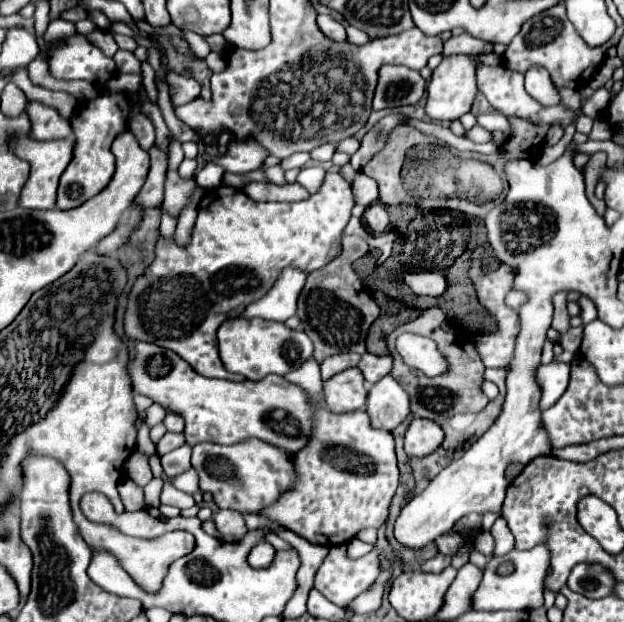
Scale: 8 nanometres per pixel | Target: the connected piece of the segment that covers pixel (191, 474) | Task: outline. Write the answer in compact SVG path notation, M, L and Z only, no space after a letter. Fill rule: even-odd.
M191 467L188 471L178 475L176 479L170 479L170 483L184 493L194 493L194 491L198 491L198 474Z

